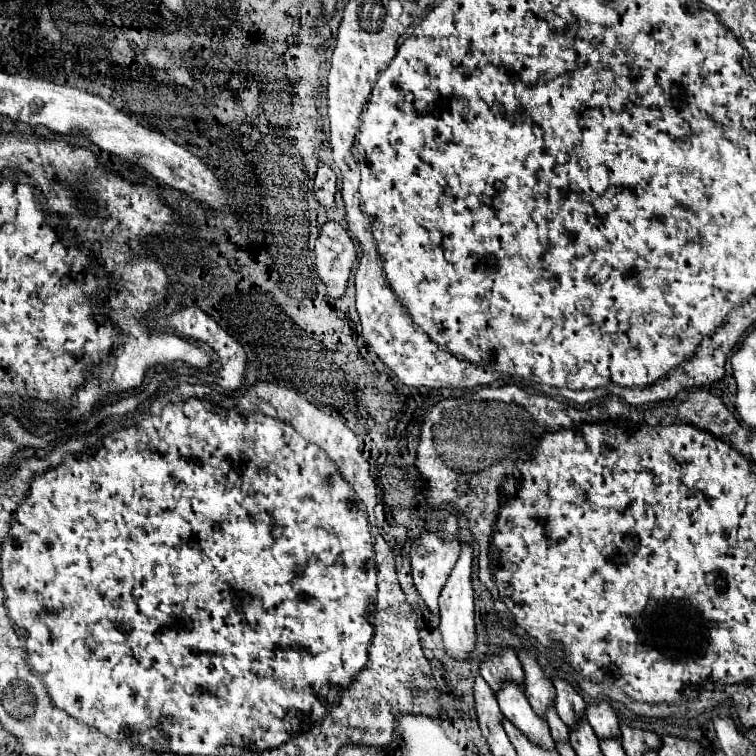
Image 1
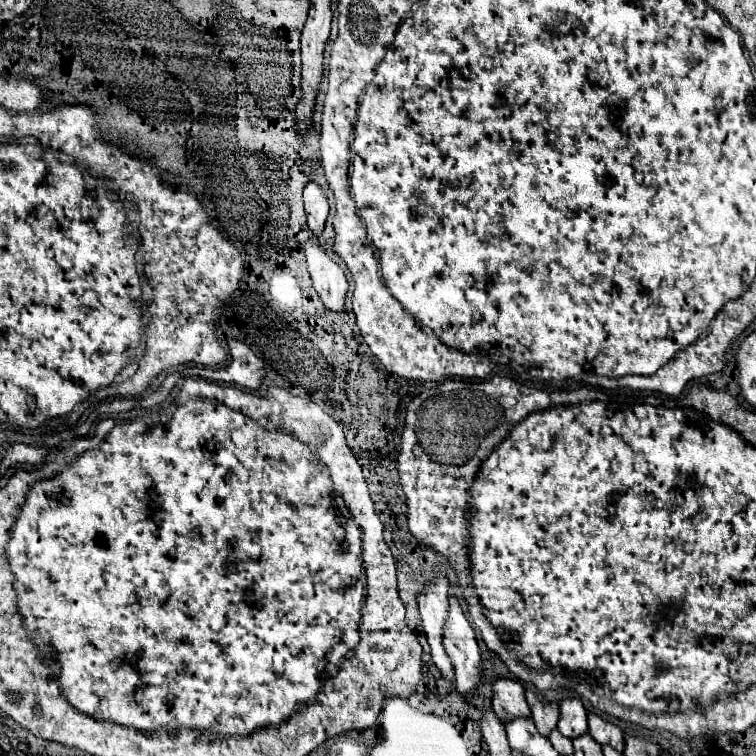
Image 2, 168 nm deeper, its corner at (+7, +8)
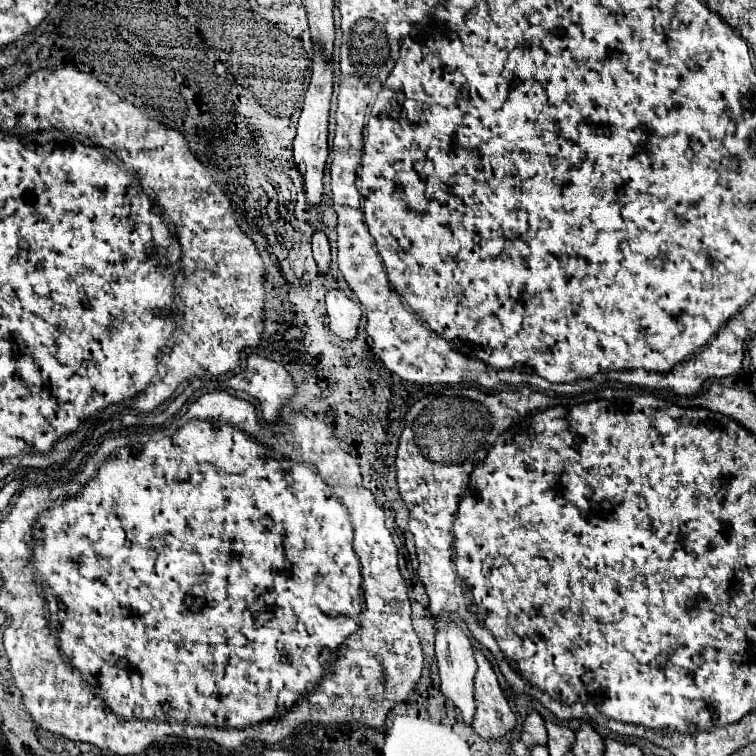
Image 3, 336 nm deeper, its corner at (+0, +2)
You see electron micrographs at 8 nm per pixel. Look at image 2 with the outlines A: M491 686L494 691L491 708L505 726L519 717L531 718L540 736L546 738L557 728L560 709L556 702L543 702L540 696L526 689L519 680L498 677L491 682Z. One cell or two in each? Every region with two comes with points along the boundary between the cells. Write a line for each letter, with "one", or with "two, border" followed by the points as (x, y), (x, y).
A: two, border (526, 689), (524, 695), (531, 717)

